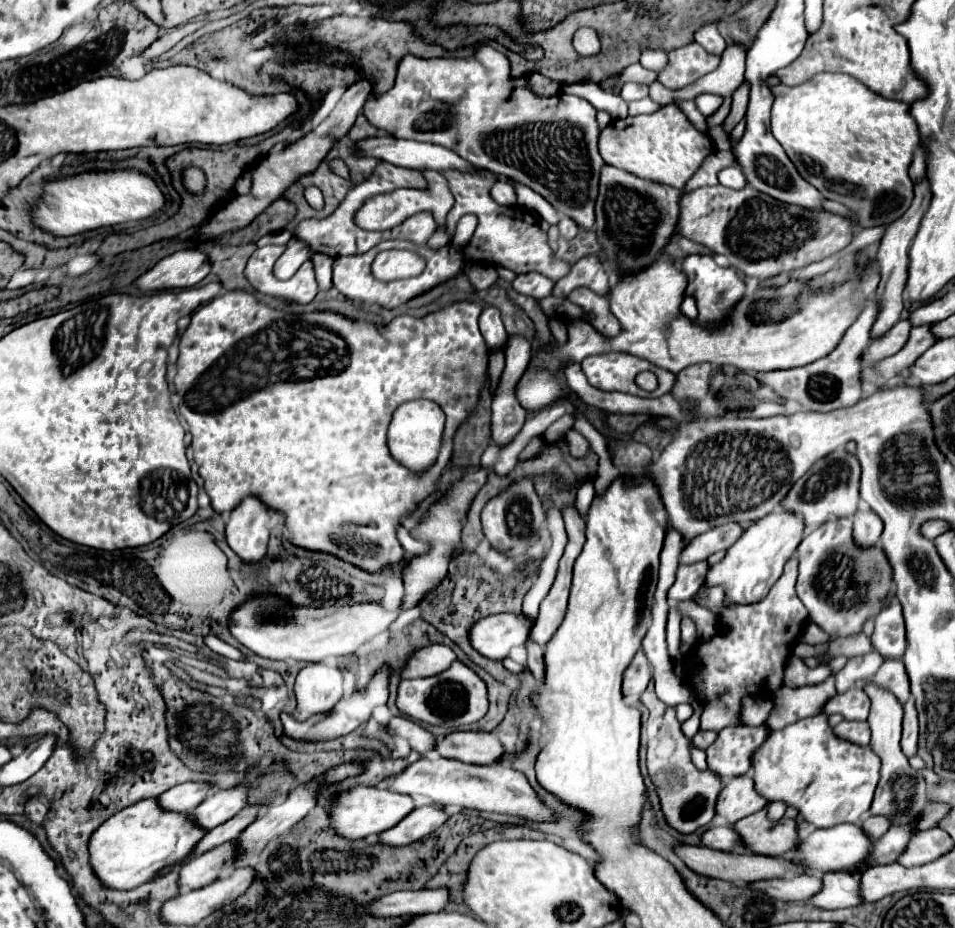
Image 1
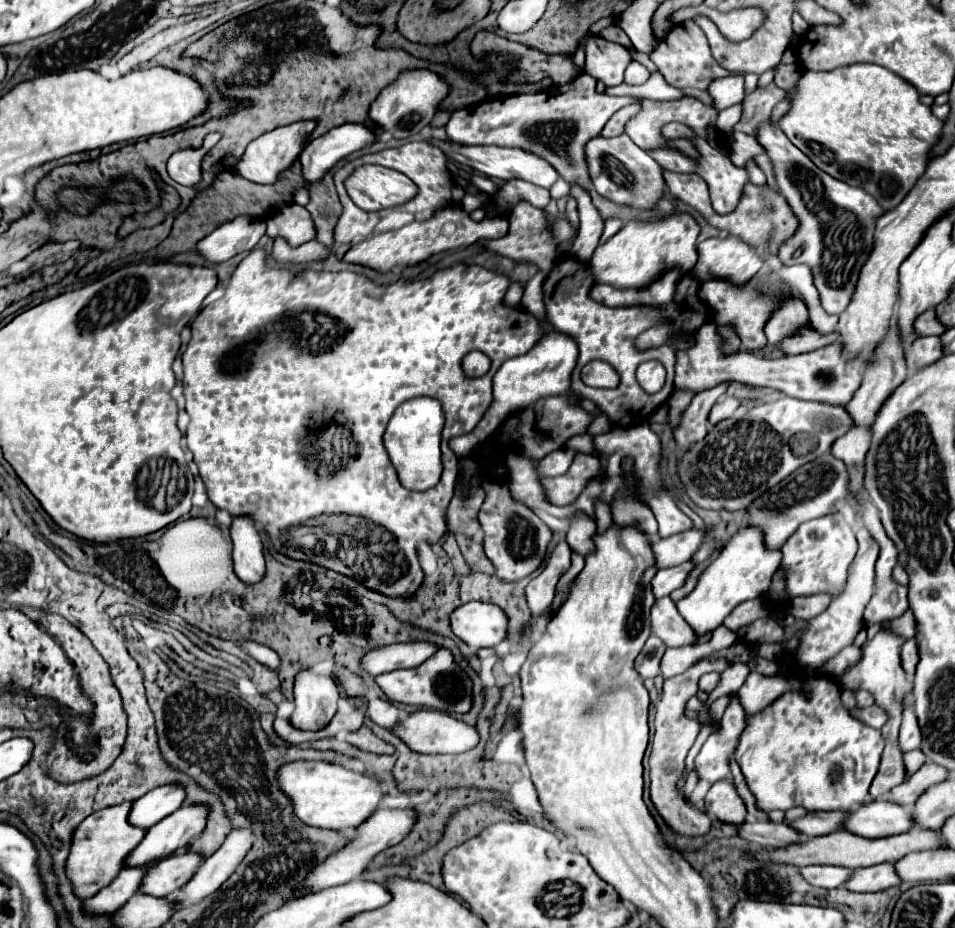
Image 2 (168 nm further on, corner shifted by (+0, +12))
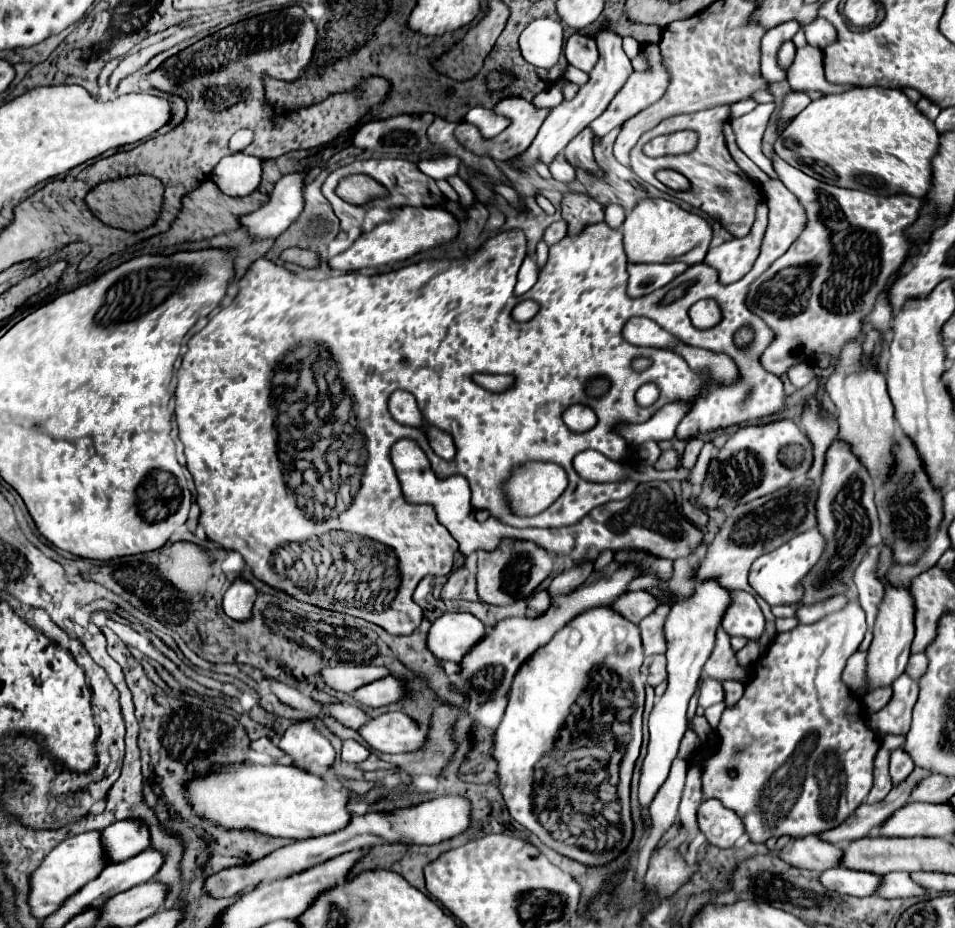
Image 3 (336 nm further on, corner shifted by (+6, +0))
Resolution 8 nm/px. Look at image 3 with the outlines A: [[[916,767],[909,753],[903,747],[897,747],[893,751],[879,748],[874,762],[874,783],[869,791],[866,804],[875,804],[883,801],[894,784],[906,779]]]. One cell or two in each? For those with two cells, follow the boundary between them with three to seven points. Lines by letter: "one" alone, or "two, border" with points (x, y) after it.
A: two, border (890, 751), (889, 773), (893, 784)

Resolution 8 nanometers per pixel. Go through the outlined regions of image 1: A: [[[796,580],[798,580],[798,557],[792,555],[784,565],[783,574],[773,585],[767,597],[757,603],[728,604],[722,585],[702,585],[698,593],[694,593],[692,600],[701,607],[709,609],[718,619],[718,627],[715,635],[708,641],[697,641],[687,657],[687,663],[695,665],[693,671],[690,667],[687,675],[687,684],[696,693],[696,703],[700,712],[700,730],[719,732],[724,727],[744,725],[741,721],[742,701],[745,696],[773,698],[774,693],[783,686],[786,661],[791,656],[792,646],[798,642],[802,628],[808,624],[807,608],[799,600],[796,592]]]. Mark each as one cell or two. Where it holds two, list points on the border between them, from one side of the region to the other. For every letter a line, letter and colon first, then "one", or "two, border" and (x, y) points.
A: one

